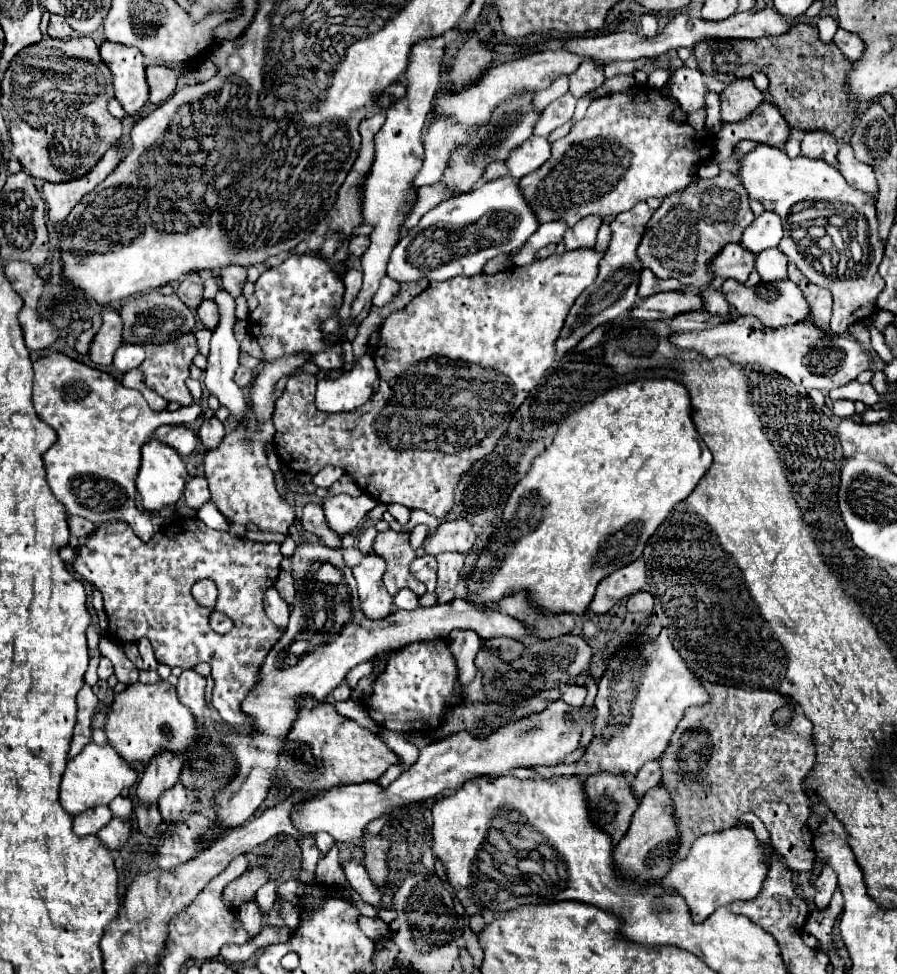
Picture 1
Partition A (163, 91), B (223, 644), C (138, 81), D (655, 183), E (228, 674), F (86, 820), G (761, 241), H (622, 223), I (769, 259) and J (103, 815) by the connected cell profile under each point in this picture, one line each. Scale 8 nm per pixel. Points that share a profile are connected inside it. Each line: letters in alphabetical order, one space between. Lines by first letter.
A
B E
C
D
F J
G
H
I

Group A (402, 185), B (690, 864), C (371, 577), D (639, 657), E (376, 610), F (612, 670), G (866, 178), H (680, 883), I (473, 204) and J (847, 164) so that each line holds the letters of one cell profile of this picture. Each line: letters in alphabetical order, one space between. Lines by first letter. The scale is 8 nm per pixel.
A
B H
C E
D F
G J
I

